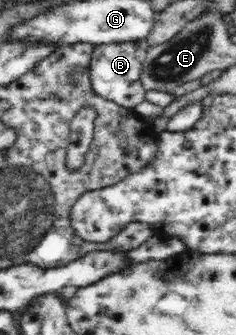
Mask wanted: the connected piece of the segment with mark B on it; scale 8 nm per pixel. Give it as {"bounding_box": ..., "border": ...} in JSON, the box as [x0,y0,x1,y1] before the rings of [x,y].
{"bounding_box":[90,39,149,109],"border":[[[146,39],[123,43],[102,43],[95,47],[90,63],[90,78],[93,91],[99,97],[116,103],[118,106],[133,109],[145,101],[147,93],[142,87],[141,72],[149,49]]]}

